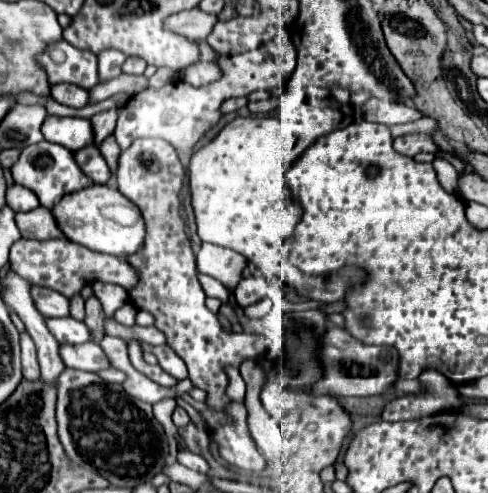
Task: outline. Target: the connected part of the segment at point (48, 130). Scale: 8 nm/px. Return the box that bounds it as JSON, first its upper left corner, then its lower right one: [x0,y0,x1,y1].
[43,116,95,152]

